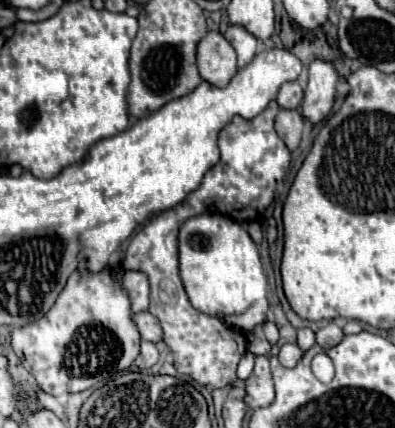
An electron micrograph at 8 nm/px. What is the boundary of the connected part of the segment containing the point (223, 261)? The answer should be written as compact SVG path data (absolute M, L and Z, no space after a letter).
M209 212L190 217L178 231L178 259L180 279L190 303L198 311L206 315L216 313L228 325L240 327L246 333L266 321L268 281L256 243L236 221L220 213Z

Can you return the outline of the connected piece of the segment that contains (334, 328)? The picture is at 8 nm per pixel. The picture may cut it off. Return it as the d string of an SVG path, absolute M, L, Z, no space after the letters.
M326 323L324 327L320 327L316 331L316 343L322 349L332 349L334 345L338 345L342 341L342 337L344 337L344 333L342 333L340 323Z

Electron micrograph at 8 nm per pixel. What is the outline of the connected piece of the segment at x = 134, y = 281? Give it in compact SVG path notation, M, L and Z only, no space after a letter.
M126 269L124 279L122 279L122 289L130 297L130 307L132 307L134 313L148 309L150 289L148 289L148 277L144 273Z

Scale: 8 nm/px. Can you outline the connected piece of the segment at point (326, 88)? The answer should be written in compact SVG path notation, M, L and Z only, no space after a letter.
M312 61L308 69L308 87L304 91L304 101L300 113L312 125L320 123L328 117L334 107L334 91L336 91L338 75L334 67L326 61Z

